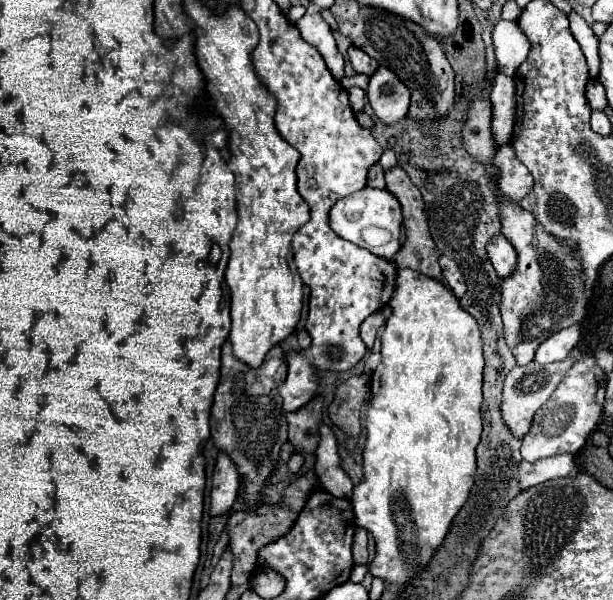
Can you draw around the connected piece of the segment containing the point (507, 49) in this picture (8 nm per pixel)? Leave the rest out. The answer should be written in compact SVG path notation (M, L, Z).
M501 19L493 27L493 47L499 73L509 73L509 77L515 75L517 67L525 61L529 53L529 41L515 21Z

